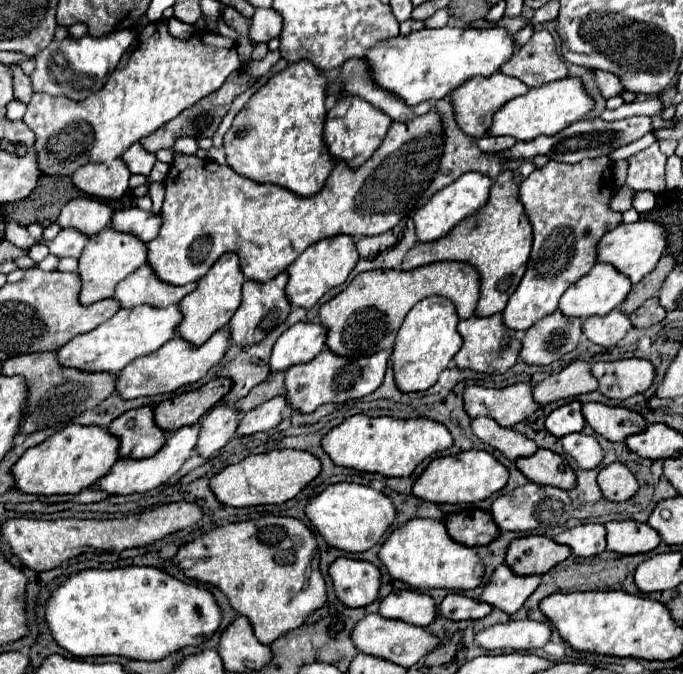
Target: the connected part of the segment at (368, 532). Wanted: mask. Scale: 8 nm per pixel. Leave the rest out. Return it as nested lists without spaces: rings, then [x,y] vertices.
[[[335,483],[309,501],[307,517],[331,547],[343,549],[347,553],[363,553],[377,545],[385,531],[393,525],[397,519],[397,509],[385,493],[373,487],[357,483]]]

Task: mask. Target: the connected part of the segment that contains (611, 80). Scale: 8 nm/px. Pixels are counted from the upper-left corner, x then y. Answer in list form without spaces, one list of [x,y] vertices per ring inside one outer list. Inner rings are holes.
[[[593,71],[593,79],[595,79],[595,85],[599,87],[599,91],[601,91],[601,95],[605,97],[605,99],[609,99],[609,97],[615,97],[615,95],[619,95],[621,91],[623,91],[623,85],[621,85],[621,81],[615,77],[615,75],[611,75],[611,73],[607,73],[607,71]]]

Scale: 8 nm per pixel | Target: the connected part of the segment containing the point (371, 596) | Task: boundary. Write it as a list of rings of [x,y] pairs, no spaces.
[[[339,557],[329,575],[335,583],[335,593],[347,607],[367,607],[373,603],[381,589],[381,571],[369,561]]]

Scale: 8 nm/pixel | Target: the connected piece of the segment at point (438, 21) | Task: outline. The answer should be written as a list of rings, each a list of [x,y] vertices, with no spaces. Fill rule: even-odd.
[[[441,9],[441,11],[437,11],[435,15],[431,15],[431,17],[425,21],[425,27],[437,29],[437,27],[445,27],[447,23],[449,23],[449,13],[447,13],[447,9]]]

